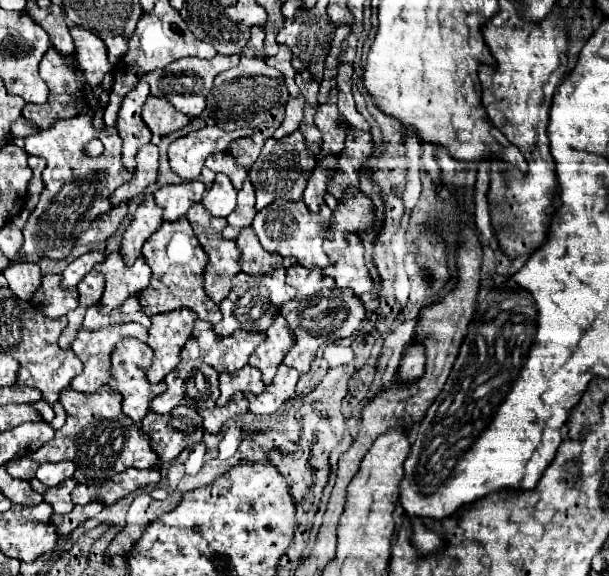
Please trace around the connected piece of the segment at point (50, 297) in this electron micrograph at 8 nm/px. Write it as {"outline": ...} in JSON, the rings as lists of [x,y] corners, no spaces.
{"outline":[[[46,274],[42,278],[40,288],[30,298],[30,304],[36,306],[48,318],[66,316],[68,312],[76,310],[76,306],[78,306],[78,292],[76,292],[76,288],[62,290],[60,282],[62,282],[60,274]]]}

